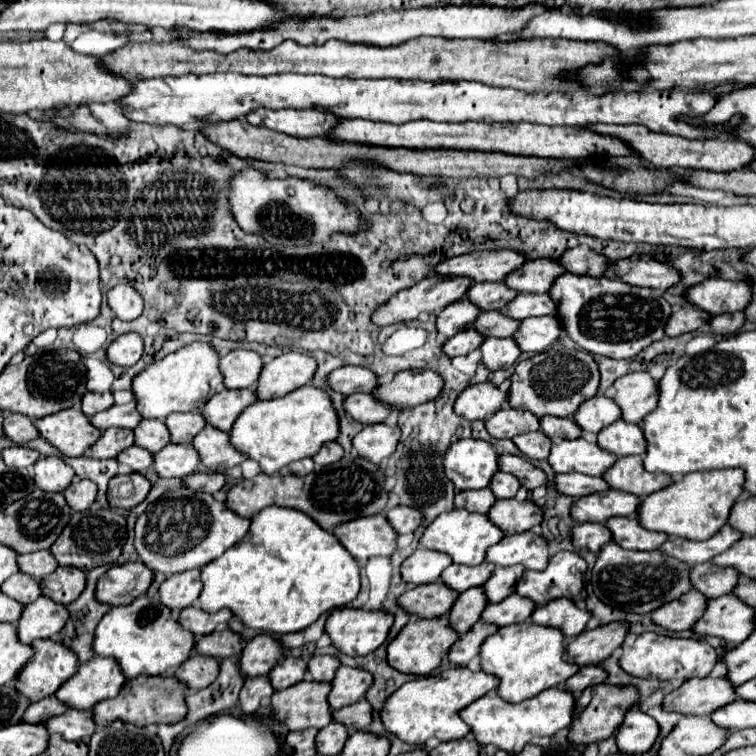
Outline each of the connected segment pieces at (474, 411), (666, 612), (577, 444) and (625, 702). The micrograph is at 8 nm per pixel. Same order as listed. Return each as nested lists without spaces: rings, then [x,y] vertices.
[[[491,382],[467,386],[455,400],[455,412],[467,420],[487,420],[507,400],[507,392],[499,390]]]
[[[691,590],[679,596],[677,600],[661,604],[655,612],[651,612],[651,620],[659,628],[665,628],[671,632],[689,630],[691,624],[695,624],[695,620],[703,614],[705,602],[707,602],[705,596],[699,596],[699,592]]]
[[[575,438],[553,444],[547,460],[557,474],[581,472],[587,476],[601,476],[613,464],[615,458],[617,458],[615,454],[599,450],[597,444],[587,442],[585,438]]]
[[[597,684],[583,690],[575,698],[575,710],[573,710],[573,720],[569,726],[567,740],[571,744],[593,744],[593,742],[601,742],[609,738],[617,730],[619,722],[623,722],[623,716],[629,710],[629,706],[635,702],[639,702],[639,692],[633,686],[619,688],[619,686],[609,686],[609,684]]]

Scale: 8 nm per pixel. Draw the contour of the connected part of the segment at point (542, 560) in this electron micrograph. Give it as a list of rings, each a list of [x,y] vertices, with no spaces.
[[[523,532],[523,534],[505,536],[501,542],[493,544],[487,550],[485,560],[495,566],[521,564],[527,570],[543,570],[547,566],[549,556],[551,556],[551,550],[545,538],[535,536],[531,532]]]

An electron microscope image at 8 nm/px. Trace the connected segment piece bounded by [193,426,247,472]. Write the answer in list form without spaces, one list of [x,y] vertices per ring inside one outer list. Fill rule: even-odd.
[[[205,426],[193,438],[193,446],[199,452],[201,464],[209,470],[223,472],[231,466],[241,464],[241,460],[247,458],[247,456],[241,456],[241,452],[231,446],[227,432],[219,432],[217,428],[211,428],[211,426]]]

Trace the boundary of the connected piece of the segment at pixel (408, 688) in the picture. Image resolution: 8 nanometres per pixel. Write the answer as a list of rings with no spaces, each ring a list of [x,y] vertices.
[[[457,666],[457,668],[445,670],[441,674],[431,674],[431,676],[423,676],[423,678],[405,682],[383,702],[379,718],[381,718],[383,728],[389,734],[397,736],[399,740],[403,740],[407,744],[421,746],[429,738],[437,738],[441,742],[459,740],[469,734],[467,724],[463,724],[459,720],[459,714],[457,714],[459,708],[485,696],[489,690],[495,690],[497,684],[499,684],[499,680],[495,680],[495,676],[491,676],[491,674],[485,674],[483,670],[471,672],[467,668]]]

